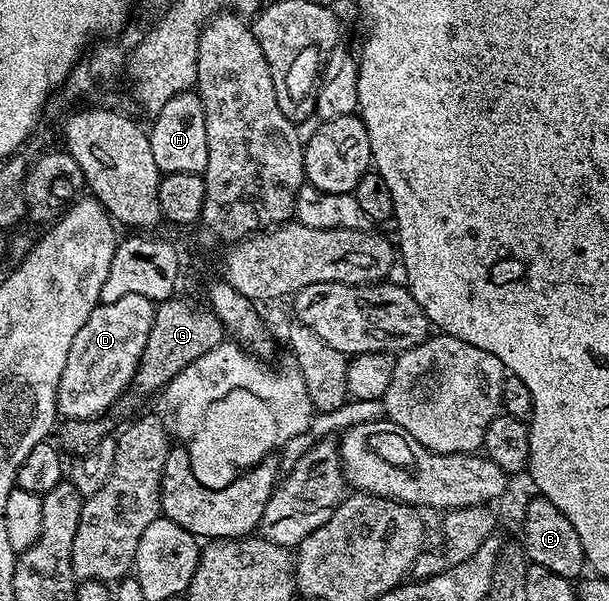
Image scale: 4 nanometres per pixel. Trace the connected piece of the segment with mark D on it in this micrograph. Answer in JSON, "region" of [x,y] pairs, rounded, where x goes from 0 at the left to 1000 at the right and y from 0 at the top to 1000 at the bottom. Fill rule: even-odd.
{"region":[[[215,491],[200,494],[200,501],[164,504],[141,527],[141,541],[128,547],[128,561],[115,574],[102,634],[95,634],[92,681],[105,697],[169,692],[171,682],[215,646],[233,581],[240,581],[240,561],[246,561],[246,541],[253,541],[255,519],[251,499]]]}

